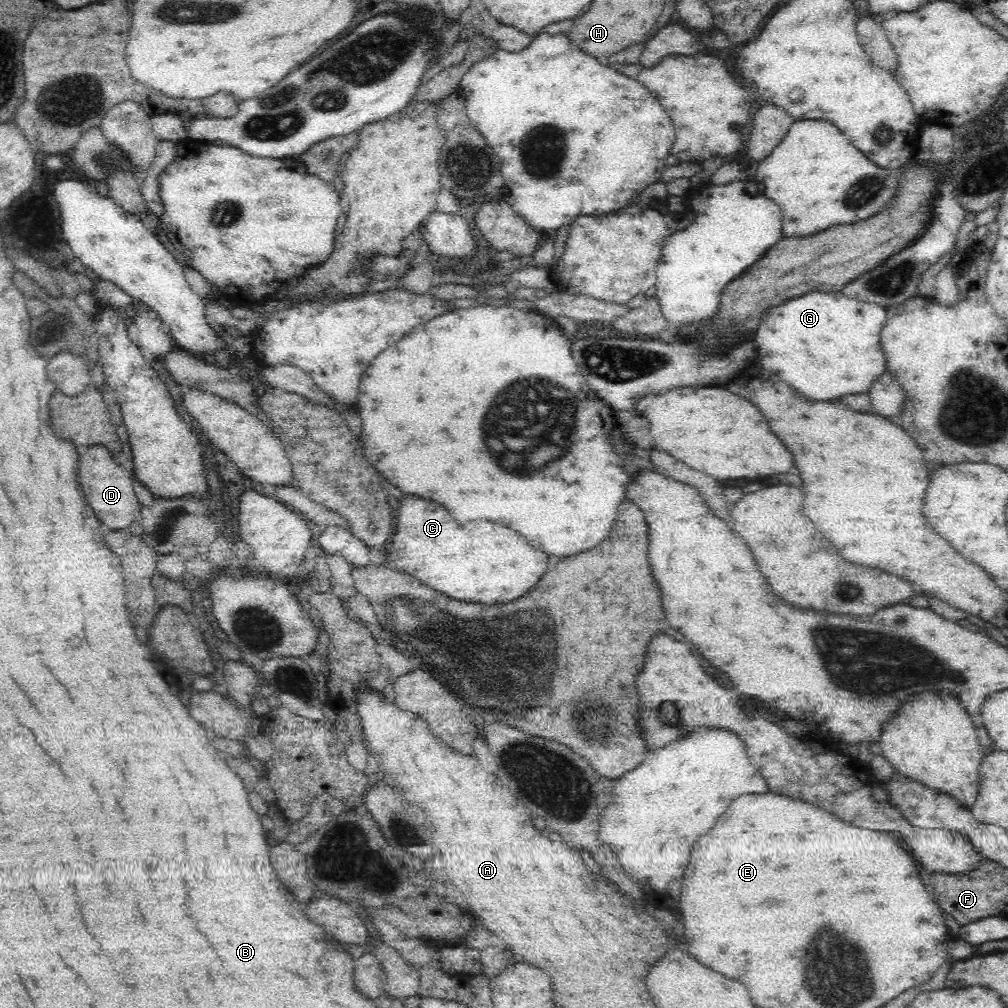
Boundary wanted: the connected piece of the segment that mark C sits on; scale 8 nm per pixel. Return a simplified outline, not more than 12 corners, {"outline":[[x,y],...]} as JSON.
{"outline":[[404,494],[386,555],[456,600],[504,604],[548,564],[510,528],[468,534]]}

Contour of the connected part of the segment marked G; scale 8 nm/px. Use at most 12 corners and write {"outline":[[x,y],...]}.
{"outline":[[808,292],[762,314],[766,370],[812,400],[886,373],[886,310]]}

